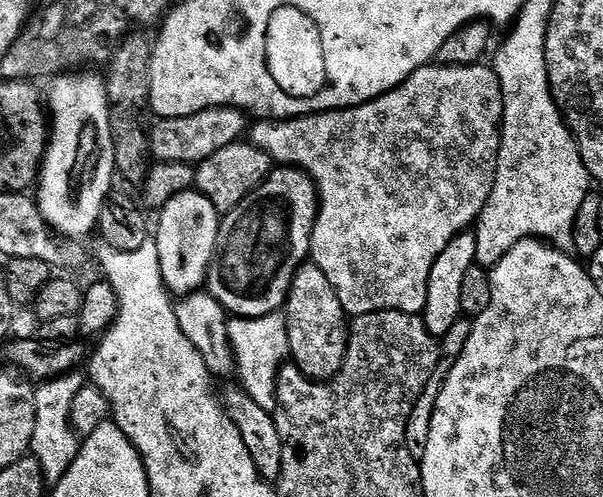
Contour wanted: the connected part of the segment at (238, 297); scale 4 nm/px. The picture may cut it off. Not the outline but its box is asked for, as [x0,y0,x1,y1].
[206,166,318,318]

